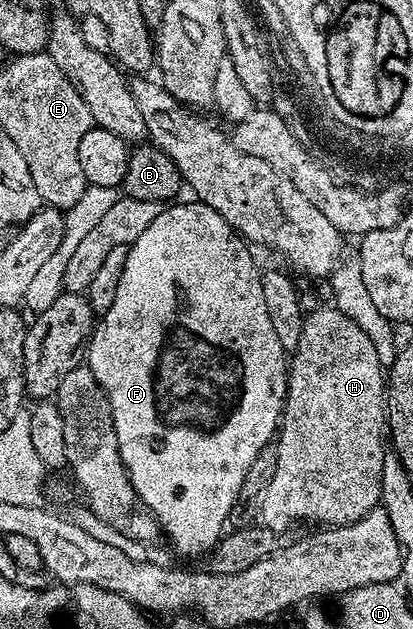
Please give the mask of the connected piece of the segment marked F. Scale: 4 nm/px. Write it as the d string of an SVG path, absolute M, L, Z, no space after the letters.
M189 199L186 205L177 204L162 208L155 223L151 223L151 227L147 227L147 231L143 231L143 235L139 235L139 239L135 239L135 243L129 246L127 267L123 267L123 279L119 279L115 303L111 303L111 311L100 314L93 336L87 342L87 364L109 400L115 435L119 439L121 463L129 472L129 478L135 491L141 496L141 502L153 513L160 532L169 536L169 541L179 556L197 557L200 553L201 556L208 554L213 544L222 537L226 528L224 525L230 520L233 505L237 502L239 487L243 487L243 479L247 476L251 463L255 463L255 455L270 448L274 440L281 410L285 407L287 350L275 336L275 327L271 327L271 319L263 300L261 273L249 254L250 246L241 234L232 229L227 219L219 215L219 211L207 207L202 201Z

